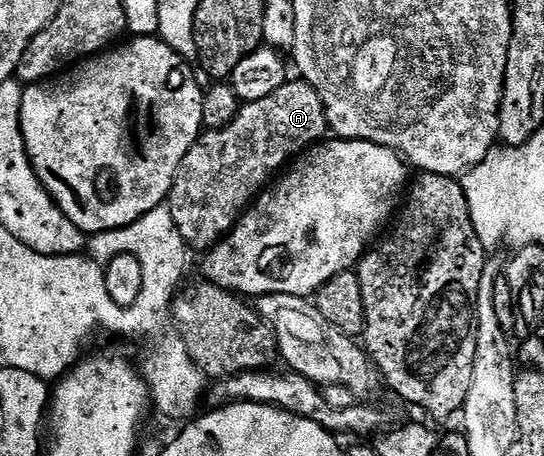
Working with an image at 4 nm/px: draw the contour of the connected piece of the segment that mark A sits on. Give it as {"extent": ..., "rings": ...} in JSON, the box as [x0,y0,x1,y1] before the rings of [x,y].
{"extent":[167,79,329,251],"rings":[[[300,79],[287,80],[285,85],[279,87],[277,91],[272,91],[265,99],[242,104],[230,125],[202,132],[197,142],[187,151],[167,198],[171,217],[188,248],[193,251],[195,249],[208,251],[222,237],[229,236],[242,213],[257,200],[262,190],[290,162],[300,157],[305,150],[318,144],[329,132],[329,120],[325,114],[323,99],[319,99],[319,91],[315,91],[315,87]]]}

